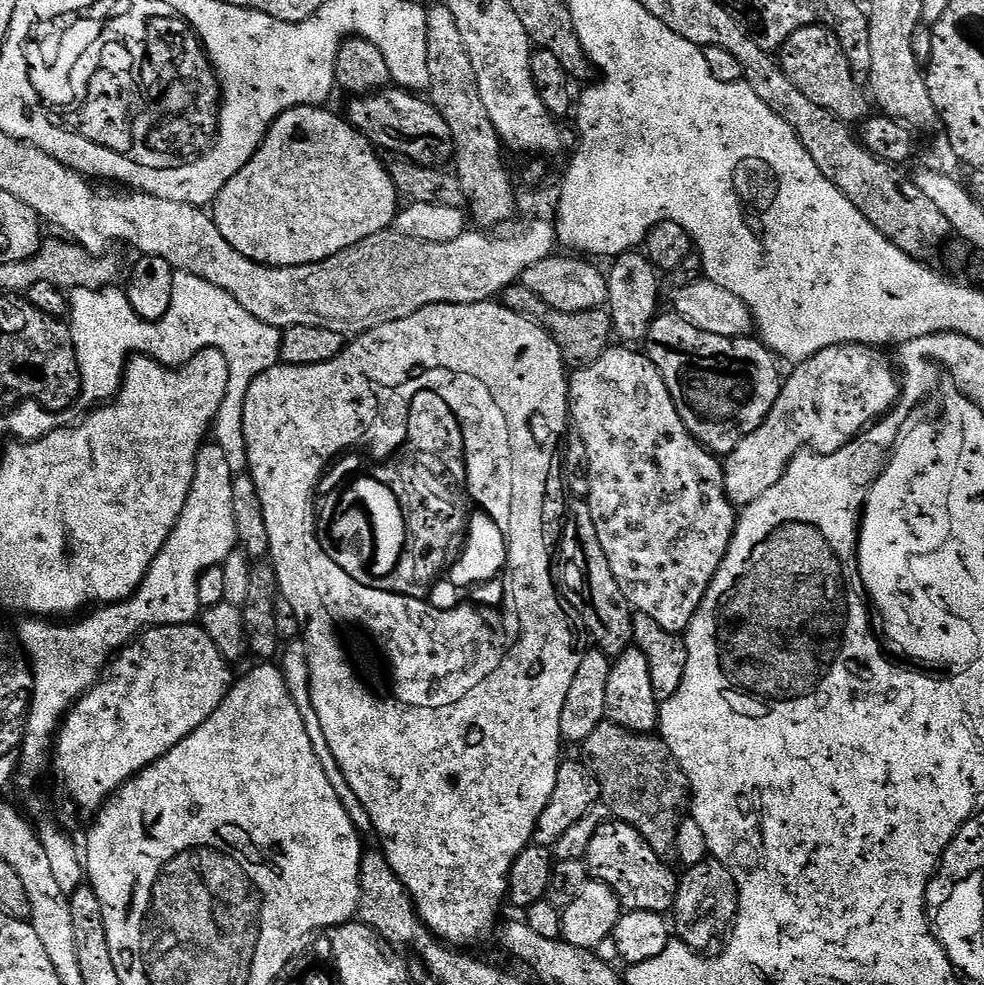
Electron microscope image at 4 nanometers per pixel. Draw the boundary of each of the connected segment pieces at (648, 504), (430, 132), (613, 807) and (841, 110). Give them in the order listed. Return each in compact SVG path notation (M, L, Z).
M609 346L600 360L585 368L575 369L568 378L568 415L571 427L582 438L586 445L588 459L588 494L587 502L590 514L594 514L594 526L598 530L598 542L602 542L602 550L606 554L606 562L610 562L610 570L614 570L614 578L618 582L624 599L632 605L636 612L646 614L658 622L666 630L677 634L688 631L688 623L694 618L706 590L711 586L713 578L718 574L722 562L728 553L732 535L736 533L738 519L737 509L724 492L723 463L707 448L703 448L686 430L682 418L678 418L678 410L672 401L670 390L666 390L666 382L654 362L648 360L643 351L635 352L632 346Z
M389 86L371 96L352 98L347 102L348 123L357 128L377 149L404 156L427 168L444 168L453 163L454 142L450 126L446 126L446 118L438 114L431 99L399 86Z
M605 722L598 726L598 730L594 730L594 734L590 734L590 738L586 738L582 752L583 763L600 785L602 803L611 810L613 817L638 830L638 834L642 834L654 854L671 857L675 853L678 828L690 812L690 789L686 774L680 769L664 741L652 734L625 732L617 724Z
M811 24L794 30L794 34L790 34L790 38L786 38L786 42L778 50L778 68L784 73L785 81L798 89L801 97L811 107L826 110L849 126L859 125L868 119L869 93L860 89L863 88L861 81L852 72L850 62L842 50L842 42L838 42L829 28Z

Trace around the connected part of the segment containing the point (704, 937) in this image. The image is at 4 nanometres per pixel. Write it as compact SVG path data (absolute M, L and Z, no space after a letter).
M707 858L692 867L685 867L676 886L676 903L672 906L674 932L685 949L701 954L716 939L727 937L736 923L736 912L740 908L740 895L734 878L720 860Z

